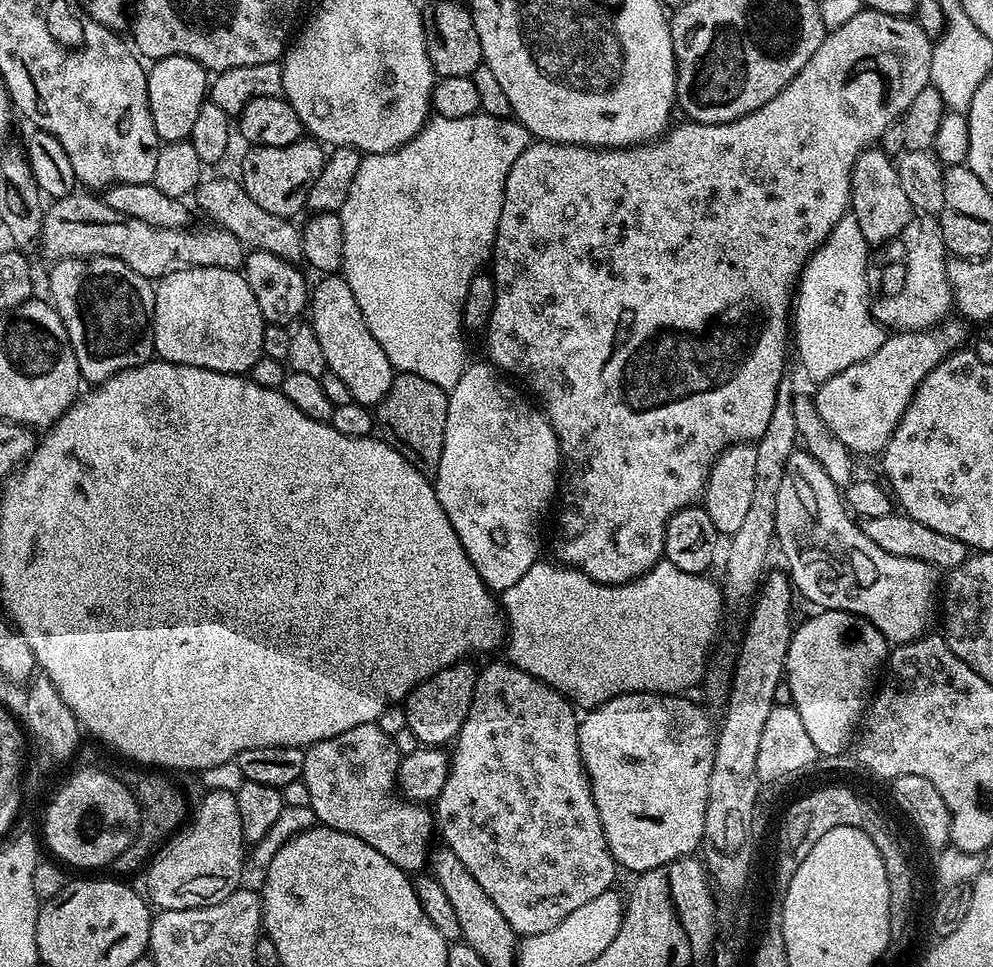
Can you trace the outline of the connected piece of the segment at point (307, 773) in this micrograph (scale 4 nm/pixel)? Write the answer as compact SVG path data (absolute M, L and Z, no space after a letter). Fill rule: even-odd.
M375 723L363 724L354 726L354 730L346 730L346 734L338 734L311 745L304 754L302 779L310 792L308 806L313 808L317 821L323 827L342 830L354 838L362 838L366 846L374 846L374 850L378 850L382 858L390 858L390 862L394 862L394 866L398 866L403 872L420 874L429 863L430 849L433 847L434 812L431 807L412 804L398 795L396 775L400 758L400 751L397 750L393 737L382 734Z

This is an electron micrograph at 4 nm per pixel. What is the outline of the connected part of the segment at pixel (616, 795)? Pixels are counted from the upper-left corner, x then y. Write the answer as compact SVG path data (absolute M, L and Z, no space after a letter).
M627 692L607 700L597 708L591 709L588 716L579 721L577 730L578 746L581 752L581 762L591 780L593 800L596 803L602 833L608 843L610 854L621 869L629 868L632 874L639 874L646 870L654 870L663 864L669 864L672 860L683 860L691 857L692 852L701 847L704 838L704 823L706 822L706 790L710 786L710 770L714 766L714 750L716 749L716 738L714 735L714 724L708 721L708 716L684 694L661 694L659 692Z

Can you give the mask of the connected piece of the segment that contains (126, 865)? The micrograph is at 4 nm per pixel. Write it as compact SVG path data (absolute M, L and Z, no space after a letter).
M140 766L124 767L128 768L119 769L118 772L120 781L129 788L137 806L140 807L140 825L136 836L130 842L130 846L126 846L126 850L122 850L122 854L118 854L118 858L114 862L114 868L121 872L119 875L128 878L131 872L138 871L140 867L141 871L149 863L153 853L185 823L190 812L190 804L188 808L183 794L164 777L167 775L156 770L145 770Z

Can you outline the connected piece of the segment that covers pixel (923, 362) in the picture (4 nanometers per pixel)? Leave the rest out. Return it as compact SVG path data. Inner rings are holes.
M945 319L935 328L925 328L923 332L897 331L889 335L870 358L846 366L842 374L834 374L834 378L817 387L820 389L814 392L814 399L822 422L852 453L883 453L922 378L926 378L938 362L957 351L967 338L965 321L952 319Z

